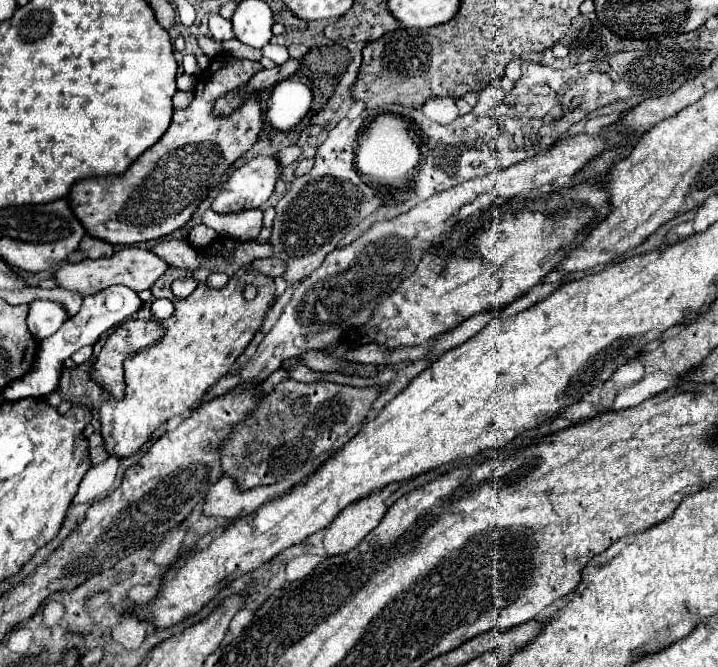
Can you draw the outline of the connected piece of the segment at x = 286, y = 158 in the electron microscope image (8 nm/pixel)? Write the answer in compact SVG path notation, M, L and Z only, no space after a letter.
M288 146L288 148L284 148L284 150L278 152L276 160L284 168L284 166L290 166L292 162L296 162L298 156L300 156L300 146Z

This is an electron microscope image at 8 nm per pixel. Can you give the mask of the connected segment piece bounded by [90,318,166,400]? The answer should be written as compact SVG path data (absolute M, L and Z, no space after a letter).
M130 318L130 320L122 322L122 324L116 328L116 332L112 332L112 334L108 336L108 340L106 340L106 344L102 346L100 354L98 354L98 356L94 358L94 362L90 364L90 376L92 376L92 380L98 382L112 398L116 398L116 400L124 398L124 378L122 378L122 362L124 362L124 358L126 358L128 354L140 350L140 348L146 348L146 346L154 344L154 342L160 340L164 334L166 334L166 330L164 330L162 324L158 324L156 320L148 320L148 322L146 322L146 320L134 320L134 318Z

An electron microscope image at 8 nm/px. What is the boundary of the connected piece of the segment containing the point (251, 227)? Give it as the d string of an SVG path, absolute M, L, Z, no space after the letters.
M206 210L202 222L208 228L214 228L218 234L228 234L230 238L258 238L262 230L262 210L242 210L234 214Z

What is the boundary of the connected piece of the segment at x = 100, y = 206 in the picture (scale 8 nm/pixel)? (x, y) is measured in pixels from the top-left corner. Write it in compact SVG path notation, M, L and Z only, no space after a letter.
M226 52L214 56L198 76L192 104L184 110L174 110L172 124L164 136L136 158L126 172L110 178L74 182L68 192L68 204L86 234L112 246L126 246L156 240L182 228L210 190L222 184L226 170L258 140L262 110L257 93L226 118L216 118L212 106L218 96L230 90L236 92L260 70L263 70L260 62L236 62L236 58Z

